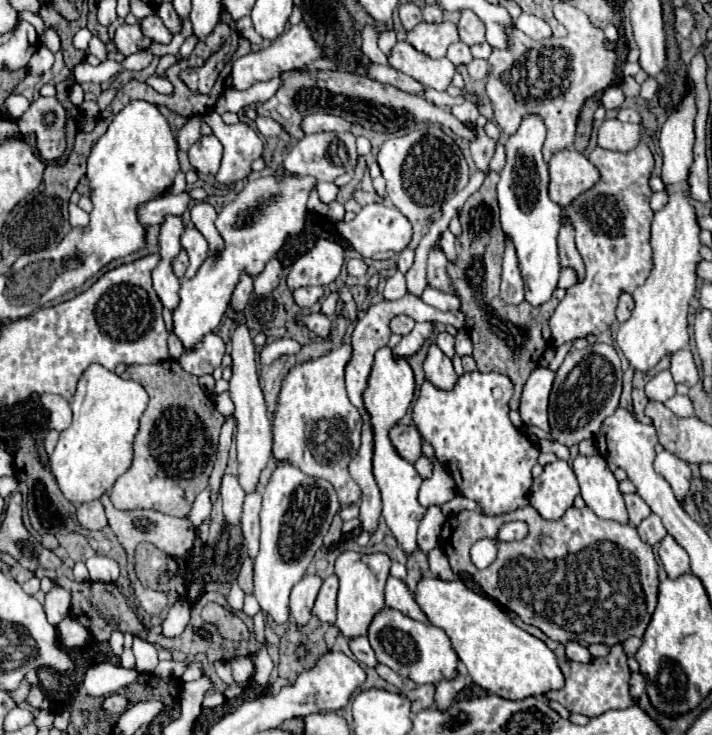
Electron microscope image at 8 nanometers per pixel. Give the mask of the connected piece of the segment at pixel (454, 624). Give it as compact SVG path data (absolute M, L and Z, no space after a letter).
M424 576L416 586L414 600L430 624L448 634L468 674L484 690L506 700L522 700L564 686L564 676L554 652L542 640L518 628L494 600L472 592L462 580L448 582L438 576Z

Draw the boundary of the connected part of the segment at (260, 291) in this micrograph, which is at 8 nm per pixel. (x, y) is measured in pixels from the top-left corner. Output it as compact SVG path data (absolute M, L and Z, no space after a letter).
M272 258L266 268L254 278L254 294L256 296L264 296L264 294L270 294L278 282L280 282L280 272L282 272L282 266L276 258Z

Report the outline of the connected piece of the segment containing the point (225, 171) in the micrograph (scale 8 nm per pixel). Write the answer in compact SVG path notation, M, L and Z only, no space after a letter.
M208 112L204 122L212 128L212 134L224 146L222 166L218 170L218 182L224 186L234 184L250 174L250 164L262 156L262 140L244 122L228 126L222 122L218 112Z

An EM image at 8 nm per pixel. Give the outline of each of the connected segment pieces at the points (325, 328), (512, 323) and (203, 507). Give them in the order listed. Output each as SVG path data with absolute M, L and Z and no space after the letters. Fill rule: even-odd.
M322 312L304 314L304 316L298 316L296 320L298 320L300 326L308 328L310 332L314 332L318 338L328 338L328 336L330 336L330 330L332 330L330 326L332 326L332 322L330 322L330 318L324 316Z
M488 172L482 188L474 192L464 208L460 210L462 234L456 236L456 260L448 262L446 272L454 286L456 296L460 298L460 310L466 316L466 332L474 344L474 360L480 372L500 372L506 374L514 384L514 396L510 408L520 408L522 388L530 372L538 366L540 356L546 348L552 346L552 336L548 328L548 316L554 312L556 304L566 296L564 288L556 288L552 298L542 306L532 306L530 302L520 302L516 306L506 304L500 298L500 274L502 274L502 256L504 256L504 232L498 220L496 204L496 184L498 174ZM464 262L466 262L466 280L464 280Z
M206 488L204 492L200 492L194 500L194 506L192 506L192 512L190 512L190 520L196 524L196 526L202 526L208 518L210 518L210 510L212 510L212 502L210 502L210 490Z

